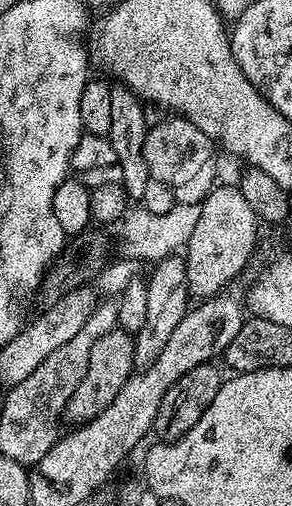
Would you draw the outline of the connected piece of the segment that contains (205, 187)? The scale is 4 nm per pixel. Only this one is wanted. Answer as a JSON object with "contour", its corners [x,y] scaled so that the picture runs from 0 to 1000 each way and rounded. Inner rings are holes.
{"contour":[[[558,233],[510,255],[493,281],[490,304],[503,316],[514,346],[575,360],[603,383],[613,403],[682,403],[736,370],[733,346],[747,324],[733,318],[740,285],[723,271],[702,269],[675,249],[634,233]]]}

